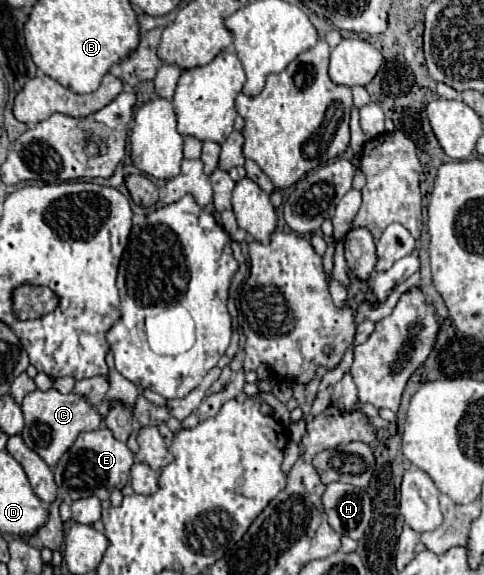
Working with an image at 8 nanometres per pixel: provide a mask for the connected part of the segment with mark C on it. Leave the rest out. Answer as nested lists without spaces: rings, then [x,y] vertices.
[[[56,388],[50,390],[34,390],[30,394],[26,394],[24,402],[22,402],[22,412],[24,412],[24,430],[20,432],[24,444],[34,450],[38,456],[42,456],[42,460],[54,468],[56,462],[60,460],[60,456],[72,446],[72,442],[76,440],[76,436],[80,432],[88,432],[88,430],[96,430],[102,426],[104,416],[86,400],[86,396],[82,394],[60,394]]]

